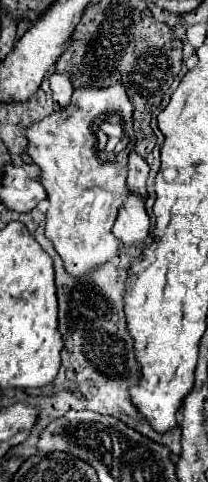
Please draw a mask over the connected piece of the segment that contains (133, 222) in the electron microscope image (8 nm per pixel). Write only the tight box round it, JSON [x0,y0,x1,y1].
[114,189,148,245]

